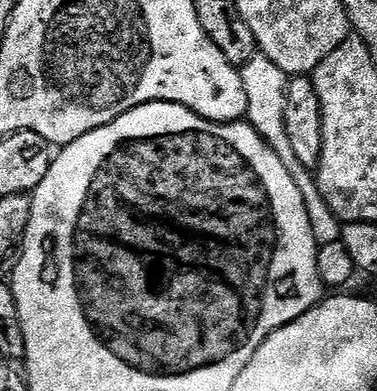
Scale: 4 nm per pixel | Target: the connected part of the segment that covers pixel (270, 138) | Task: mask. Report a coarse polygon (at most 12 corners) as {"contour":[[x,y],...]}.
{"contour":[[258,54],[240,68],[247,123],[282,158],[306,202],[317,245],[342,221],[286,135],[290,79]]}

